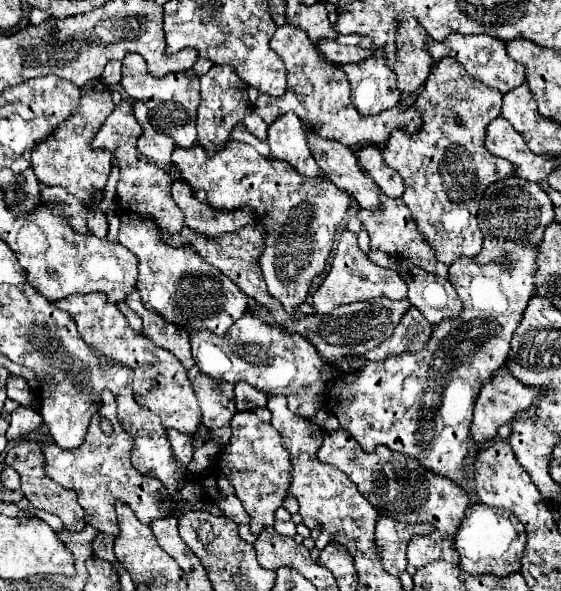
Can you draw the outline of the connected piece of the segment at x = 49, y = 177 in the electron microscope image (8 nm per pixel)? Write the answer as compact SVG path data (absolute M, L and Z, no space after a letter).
M93 80L83 86L83 96L77 110L57 126L57 130L37 144L31 154L31 166L37 180L45 186L63 186L69 194L77 196L85 206L91 208L93 202L103 198L103 188L111 172L111 154L101 148L91 148L91 140L103 120L113 112L115 104L111 100L111 90L103 84L103 80Z

